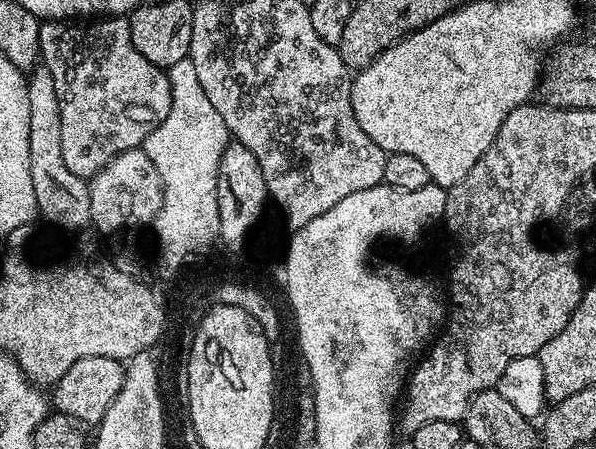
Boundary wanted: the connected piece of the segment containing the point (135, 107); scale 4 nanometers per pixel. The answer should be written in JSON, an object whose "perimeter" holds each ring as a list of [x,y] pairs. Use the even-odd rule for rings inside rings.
{"perimeter":[[[102,16],[97,20],[46,20],[38,28],[41,65],[52,74],[60,106],[60,137],[64,163],[76,176],[89,180],[114,157],[136,149],[168,116],[172,104],[167,71],[148,64],[132,45],[130,23],[122,16]]]}

